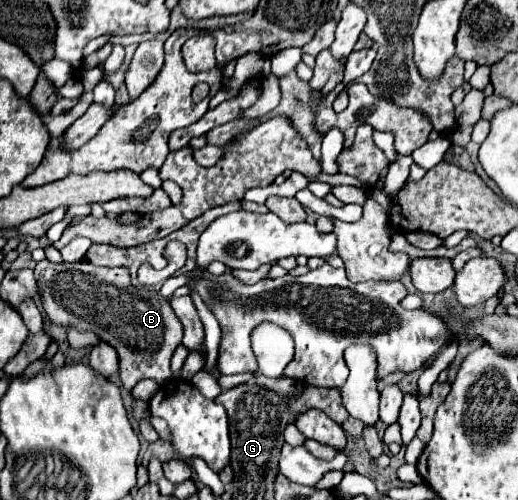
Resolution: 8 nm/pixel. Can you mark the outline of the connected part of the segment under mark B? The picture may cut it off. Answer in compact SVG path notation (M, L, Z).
M43 259L35 265L35 279L53 323L77 331L93 331L117 349L125 389L131 391L141 379L155 379L159 385L171 379L169 361L183 339L181 321L161 293L133 287L127 267L95 267L85 259L55 265Z

